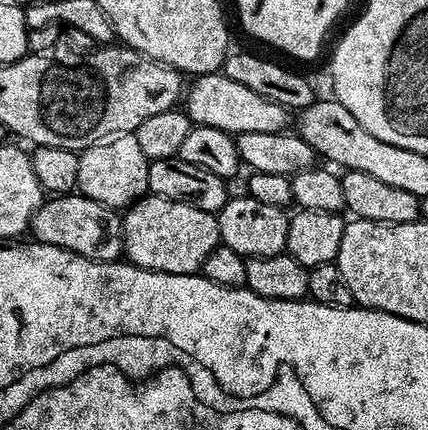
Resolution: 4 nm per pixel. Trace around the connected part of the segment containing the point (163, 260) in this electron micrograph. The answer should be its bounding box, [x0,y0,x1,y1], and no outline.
[123,195,221,275]

